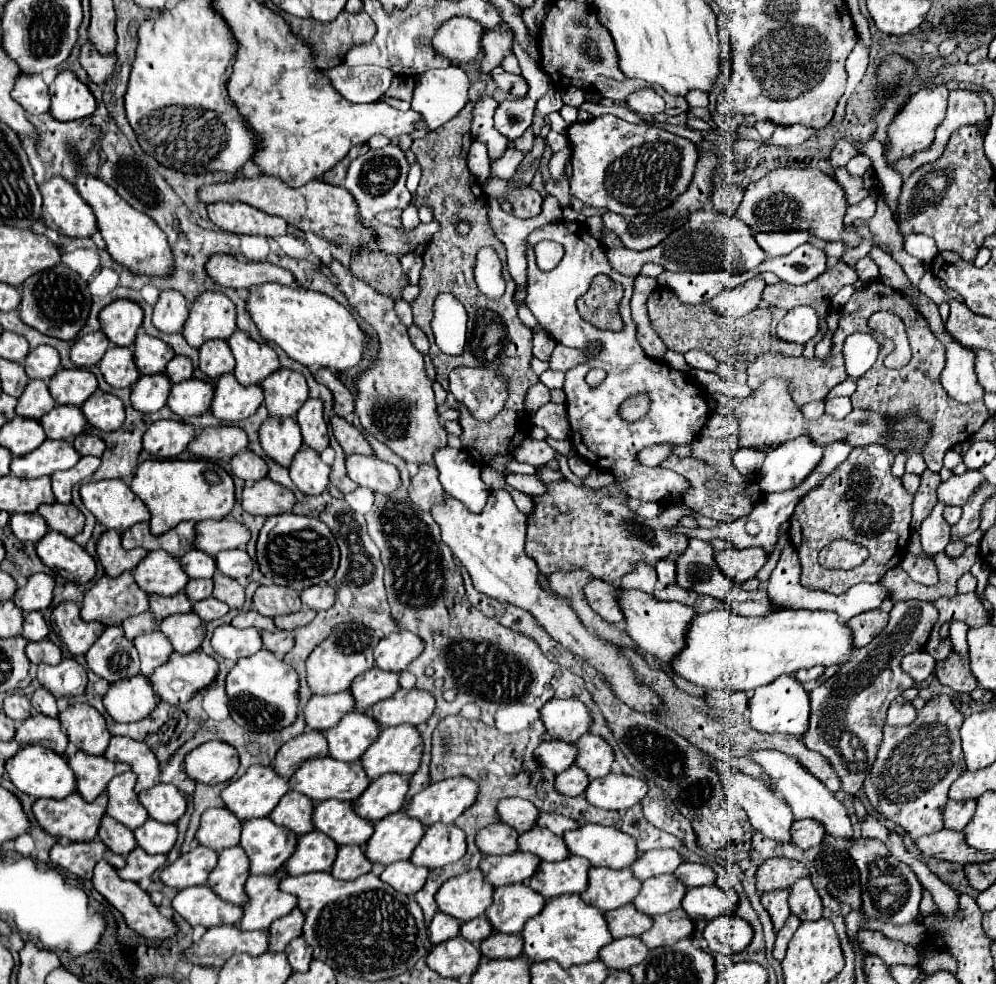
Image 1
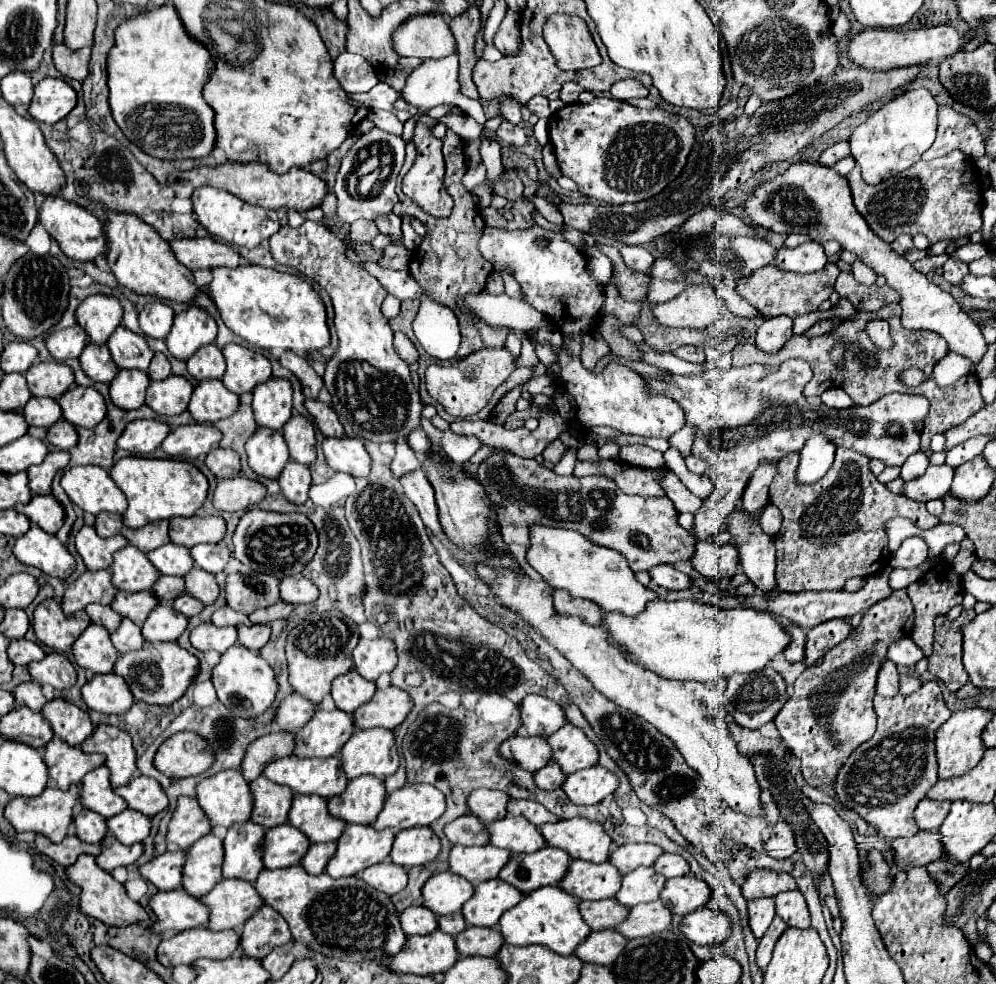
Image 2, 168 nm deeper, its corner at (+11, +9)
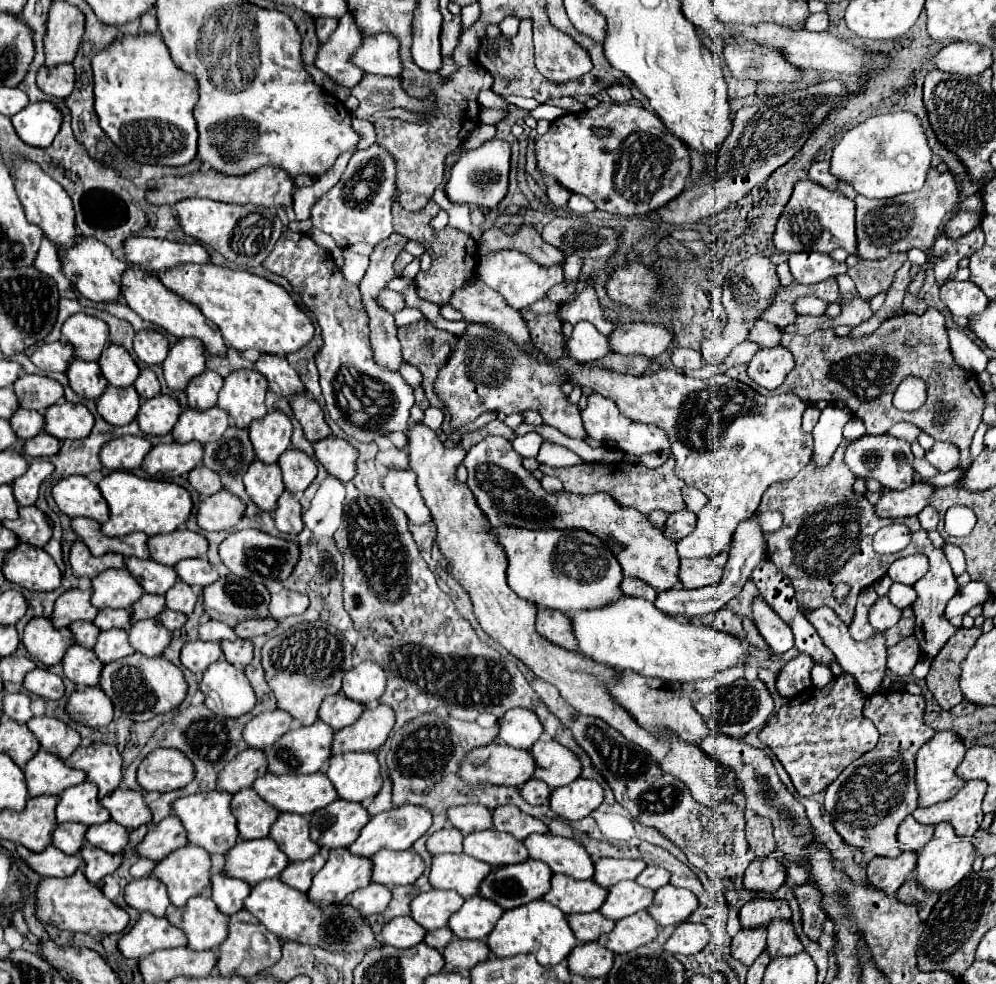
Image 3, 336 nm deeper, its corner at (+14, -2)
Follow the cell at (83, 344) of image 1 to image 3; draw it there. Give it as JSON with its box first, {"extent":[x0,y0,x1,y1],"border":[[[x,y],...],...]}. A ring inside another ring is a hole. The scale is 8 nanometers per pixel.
{"extent":[30,341,74,371],"border":[[[56,341],[38,347],[30,359],[42,371],[66,371],[72,357],[74,357],[74,347],[70,343]]]}

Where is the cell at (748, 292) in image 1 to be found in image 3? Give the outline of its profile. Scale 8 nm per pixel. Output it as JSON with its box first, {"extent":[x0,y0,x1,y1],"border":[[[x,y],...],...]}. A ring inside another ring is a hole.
{"extent":[610,321,674,357],"border":[[[632,321],[624,325],[616,325],[610,335],[610,345],[614,353],[624,355],[648,355],[658,357],[674,343],[674,333],[670,327],[662,323],[642,323]]]}

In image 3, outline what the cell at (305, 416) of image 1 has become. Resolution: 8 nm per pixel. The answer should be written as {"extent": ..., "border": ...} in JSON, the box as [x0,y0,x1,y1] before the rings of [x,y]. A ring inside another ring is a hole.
{"extent":[278,447,316,493],"border":[[[290,447],[288,451],[284,451],[284,455],[280,455],[278,465],[282,469],[284,485],[292,493],[306,491],[308,485],[316,477],[316,463],[304,451],[294,449],[294,447]]]}

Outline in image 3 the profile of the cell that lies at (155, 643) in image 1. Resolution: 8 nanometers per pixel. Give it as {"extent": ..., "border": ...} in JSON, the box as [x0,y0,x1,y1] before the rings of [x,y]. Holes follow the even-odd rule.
{"extent":[94,629,134,663],"border":[[[110,629],[100,633],[94,651],[102,663],[112,663],[116,659],[124,659],[132,655],[134,647],[128,643],[128,633],[124,629]]]}

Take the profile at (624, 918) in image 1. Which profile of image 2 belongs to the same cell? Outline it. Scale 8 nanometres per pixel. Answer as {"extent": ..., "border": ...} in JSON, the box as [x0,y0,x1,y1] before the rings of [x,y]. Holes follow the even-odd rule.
{"extent":[579,898,629,930],"border":[[[607,898],[597,902],[579,902],[579,912],[591,930],[605,930],[621,924],[629,910],[615,898]]]}

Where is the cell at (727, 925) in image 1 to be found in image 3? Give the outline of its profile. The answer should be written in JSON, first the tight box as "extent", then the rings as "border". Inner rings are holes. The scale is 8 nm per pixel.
{"extent":[664,921,710,955],"border":[[[684,921],[674,929],[674,933],[666,941],[664,949],[674,955],[678,955],[678,953],[694,955],[694,953],[702,951],[708,945],[708,941],[710,941],[710,931],[706,929],[704,923]]]}

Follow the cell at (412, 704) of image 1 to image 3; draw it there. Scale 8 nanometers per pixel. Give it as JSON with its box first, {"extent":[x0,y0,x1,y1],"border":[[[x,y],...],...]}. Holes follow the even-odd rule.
{"extent":[332,705,394,755],"border":[[[376,705],[362,711],[356,723],[334,733],[332,755],[346,751],[376,751],[388,739],[394,727],[394,711],[388,705]]]}

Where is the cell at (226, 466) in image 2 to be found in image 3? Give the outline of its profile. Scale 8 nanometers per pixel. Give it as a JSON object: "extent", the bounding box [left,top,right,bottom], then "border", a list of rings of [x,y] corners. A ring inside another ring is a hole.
{"extent":[188,465,222,495],"border":[[[198,465],[194,471],[190,471],[188,481],[190,481],[192,487],[194,487],[198,493],[202,493],[202,495],[214,495],[214,493],[222,491],[220,477],[218,477],[212,469],[208,469],[208,467],[204,467],[204,465]]]}

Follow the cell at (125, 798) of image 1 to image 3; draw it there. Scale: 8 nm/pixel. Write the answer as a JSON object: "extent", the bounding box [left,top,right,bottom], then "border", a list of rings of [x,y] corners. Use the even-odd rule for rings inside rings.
{"extent":[56,781,110,825],"border":[[[84,781],[80,785],[68,787],[60,795],[60,803],[56,807],[58,823],[78,821],[84,825],[98,825],[110,821],[108,811],[100,807],[98,787],[92,781]]]}

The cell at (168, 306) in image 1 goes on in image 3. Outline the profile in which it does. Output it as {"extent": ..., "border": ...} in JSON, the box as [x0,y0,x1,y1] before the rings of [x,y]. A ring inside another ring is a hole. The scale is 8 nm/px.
{"extent":[134,329,170,363],"border":[[[144,329],[138,331],[134,335],[134,351],[138,355],[138,359],[142,359],[144,363],[162,363],[168,355],[168,347],[170,341],[166,339],[166,335],[154,331],[154,329]]]}

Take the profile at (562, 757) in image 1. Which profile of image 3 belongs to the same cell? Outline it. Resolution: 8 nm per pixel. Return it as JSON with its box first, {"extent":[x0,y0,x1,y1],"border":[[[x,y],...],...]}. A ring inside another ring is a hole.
{"extent":[460,743,534,785],"border":[[[492,743],[468,753],[460,767],[460,777],[470,785],[524,785],[534,771],[532,755],[524,749],[508,747],[506,743]]]}

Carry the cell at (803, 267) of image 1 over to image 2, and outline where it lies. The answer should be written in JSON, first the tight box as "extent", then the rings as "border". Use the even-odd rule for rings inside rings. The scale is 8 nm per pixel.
{"extent":[775,242,827,274],"border":[[[805,242],[793,250],[779,248],[775,264],[789,272],[811,274],[827,264],[827,254],[819,242]]]}

